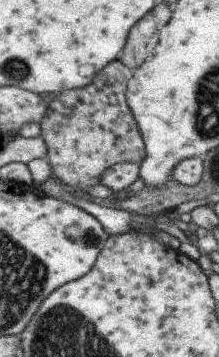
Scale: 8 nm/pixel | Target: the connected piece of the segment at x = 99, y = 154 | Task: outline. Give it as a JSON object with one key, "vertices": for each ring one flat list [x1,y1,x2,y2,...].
{"vertices":[[120,60,110,61,101,72,97,73,95,81,90,85,60,92,49,102,50,109,40,124,40,135,46,141,49,153,47,160,52,164,55,177,76,191,86,191,102,183,103,176,114,164,124,162,139,164,144,159,145,144,124,97,126,83,132,75,132,70]]}

